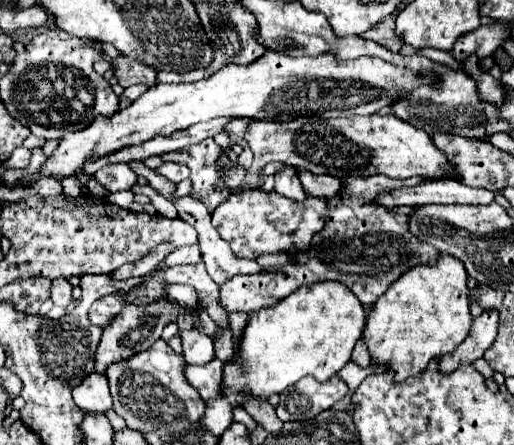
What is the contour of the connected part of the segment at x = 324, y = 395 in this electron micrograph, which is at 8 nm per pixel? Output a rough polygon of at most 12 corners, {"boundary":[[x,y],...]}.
{"boundary":[[302,377],[280,395],[282,421],[306,421],[330,409],[348,385]]}

